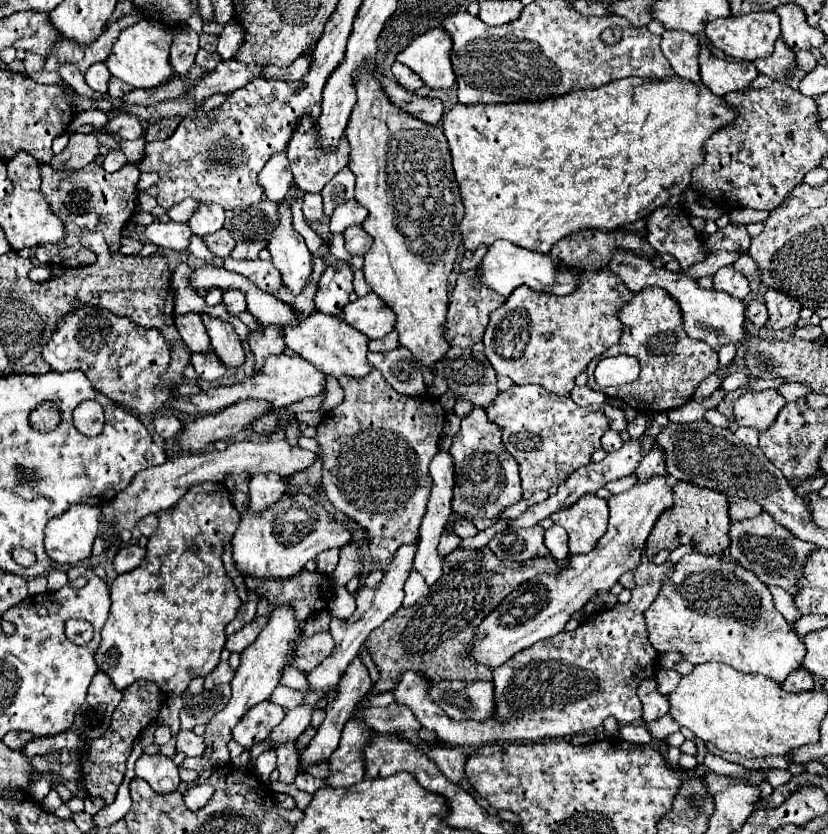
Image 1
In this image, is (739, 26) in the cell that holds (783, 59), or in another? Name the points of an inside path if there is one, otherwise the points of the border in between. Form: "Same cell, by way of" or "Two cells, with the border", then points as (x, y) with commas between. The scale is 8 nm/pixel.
Two cells, with the border (754, 62), (757, 59), (770, 57), (773, 54), (776, 42), (780, 38), (782, 38)

